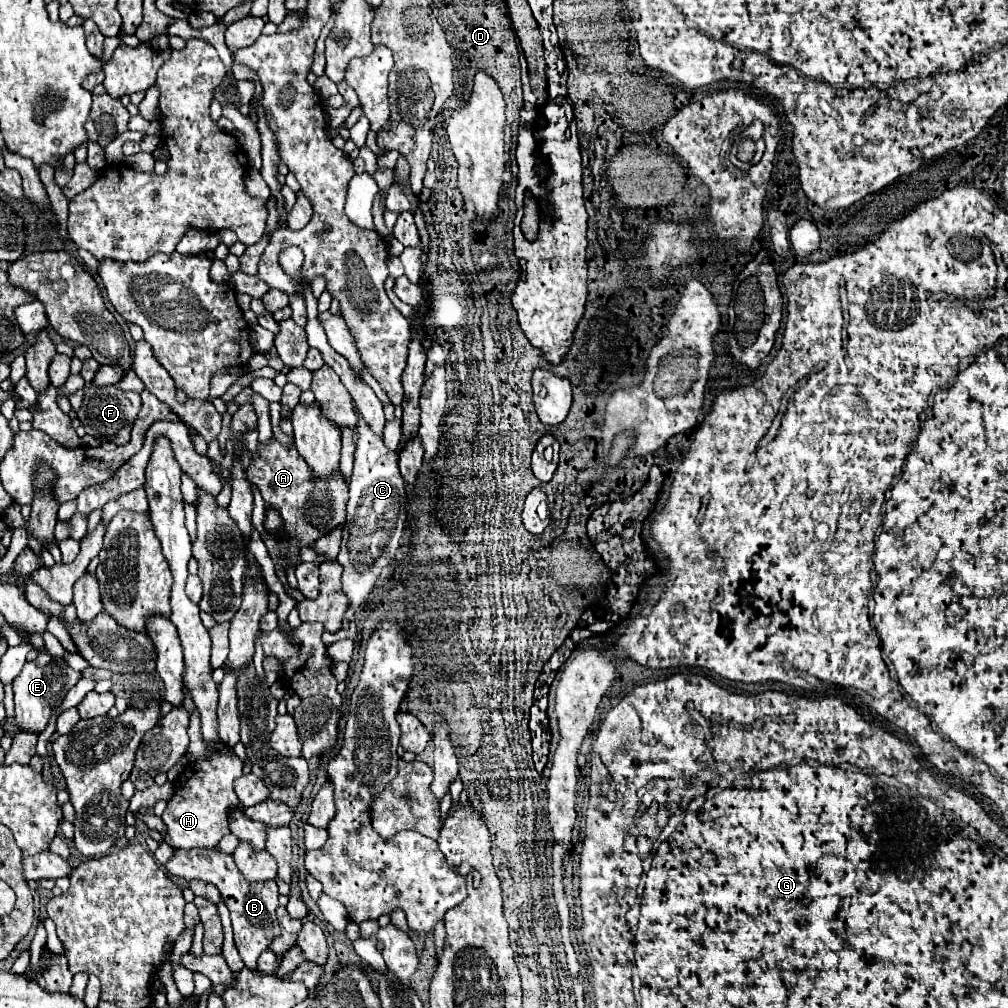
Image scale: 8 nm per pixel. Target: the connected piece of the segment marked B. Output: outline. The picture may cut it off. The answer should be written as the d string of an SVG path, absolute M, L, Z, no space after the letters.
M192 848L192 850L174 850L174 856L164 864L164 868L168 870L168 874L172 876L178 876L182 880L204 880L208 884L214 884L220 894L222 894L222 900L226 904L226 908L230 910L230 918L232 918L232 928L234 928L234 942L236 942L236 948L244 960L244 964L254 970L256 968L256 960L258 956L270 946L270 942L280 934L280 926L278 926L278 920L276 920L276 908L278 908L278 886L274 880L266 880L266 882L248 882L236 862L234 862L234 856L232 854L226 854L226 852L220 852L218 848Z

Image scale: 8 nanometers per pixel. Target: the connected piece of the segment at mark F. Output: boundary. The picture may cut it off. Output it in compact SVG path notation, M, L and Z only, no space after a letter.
M88 386L78 410L78 420L84 424L86 434L96 438L98 442L112 442L116 446L122 446L130 440L130 430L140 412L140 406L140 394L136 392L124 392L116 386Z

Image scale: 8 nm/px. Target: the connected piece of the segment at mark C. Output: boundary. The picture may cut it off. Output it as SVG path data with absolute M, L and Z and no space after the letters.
M358 414L356 422L356 452L354 472L350 478L350 500L348 516L342 526L342 546L338 562L344 566L342 590L348 594L350 610L344 618L344 628L350 626L350 618L358 604L364 604L372 592L376 580L384 568L395 559L400 548L400 538L406 526L406 488L398 470L398 454L388 450L380 434L374 434L364 418Z

